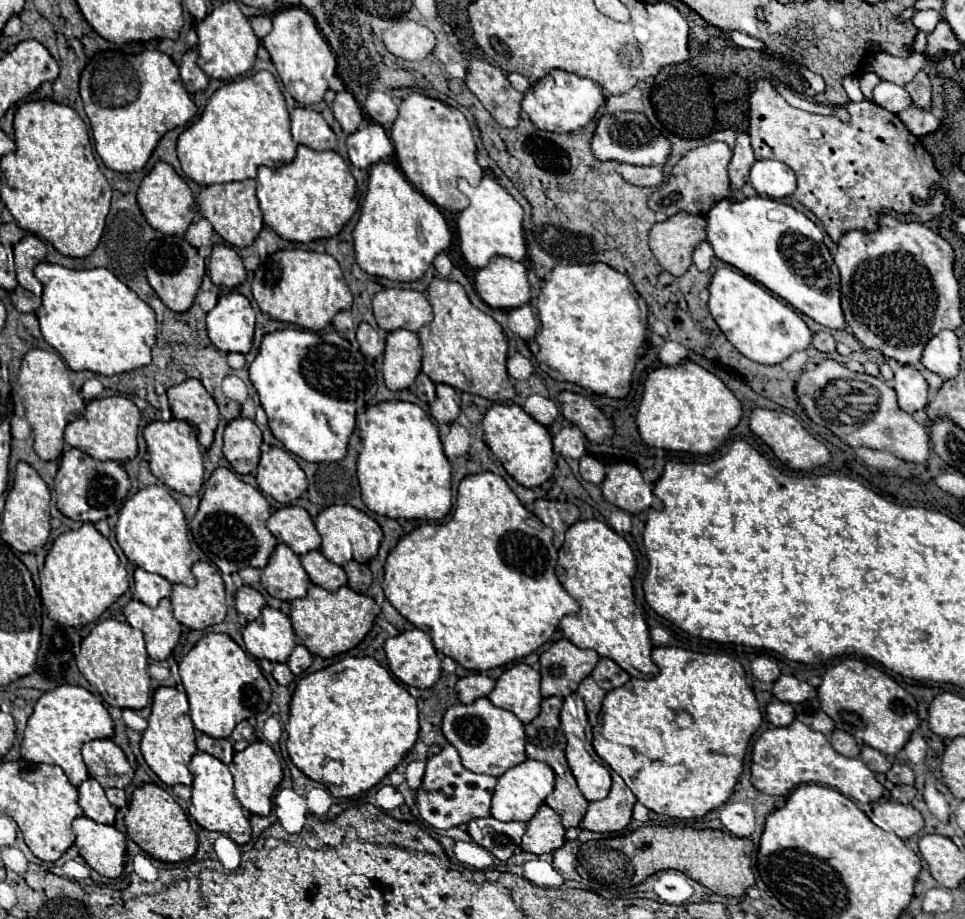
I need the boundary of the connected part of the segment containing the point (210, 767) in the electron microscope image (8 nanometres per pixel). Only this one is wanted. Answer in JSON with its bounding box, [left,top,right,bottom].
[188,752,250,846]

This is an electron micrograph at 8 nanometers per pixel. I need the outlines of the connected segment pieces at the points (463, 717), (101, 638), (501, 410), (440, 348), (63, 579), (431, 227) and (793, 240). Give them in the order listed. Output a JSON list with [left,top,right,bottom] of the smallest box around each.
[[442,698,526,776],[76,620,150,710],[484,404,556,488],[418,278,516,402],[40,524,128,626],[352,162,452,282],[706,196,846,330]]

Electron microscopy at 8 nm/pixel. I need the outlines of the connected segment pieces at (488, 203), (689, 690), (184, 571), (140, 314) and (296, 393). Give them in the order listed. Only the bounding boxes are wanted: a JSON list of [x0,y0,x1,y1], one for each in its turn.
[[458,178,527,268],[594,646,763,818],[114,484,198,586],[34,262,156,376],[248,328,376,462]]

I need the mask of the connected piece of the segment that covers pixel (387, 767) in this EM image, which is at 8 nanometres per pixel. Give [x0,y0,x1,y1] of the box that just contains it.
[286,656,418,798]

